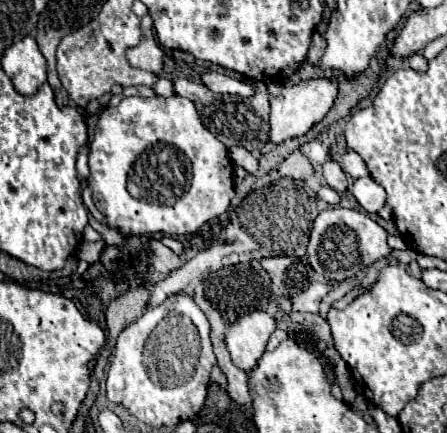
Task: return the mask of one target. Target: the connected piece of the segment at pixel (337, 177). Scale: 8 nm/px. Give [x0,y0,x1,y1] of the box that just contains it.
[324,161,348,193]

